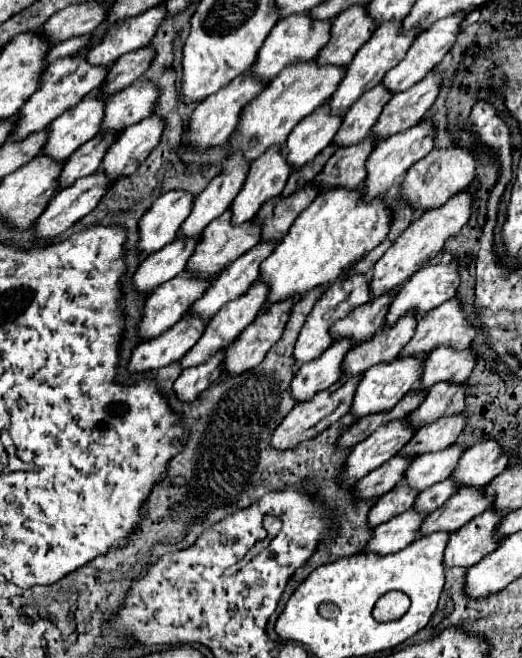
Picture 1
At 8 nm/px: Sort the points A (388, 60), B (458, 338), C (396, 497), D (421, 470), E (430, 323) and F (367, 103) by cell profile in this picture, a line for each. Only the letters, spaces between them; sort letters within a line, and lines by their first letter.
A
B E
C
D
F

